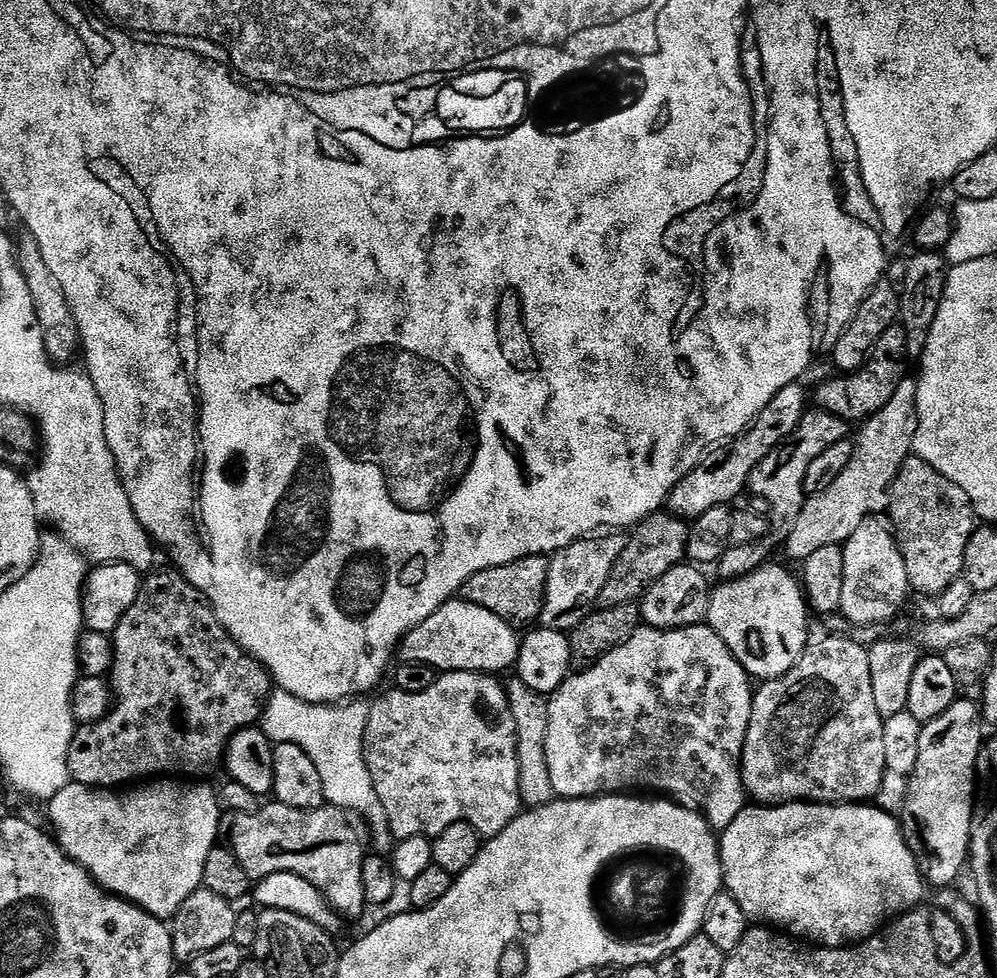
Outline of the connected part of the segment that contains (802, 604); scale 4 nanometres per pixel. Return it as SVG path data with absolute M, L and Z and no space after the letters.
M777 562L763 564L758 570L737 580L717 583L710 592L707 627L713 628L738 658L749 677L763 682L786 674L800 660L810 643L808 616L810 605L801 581Z

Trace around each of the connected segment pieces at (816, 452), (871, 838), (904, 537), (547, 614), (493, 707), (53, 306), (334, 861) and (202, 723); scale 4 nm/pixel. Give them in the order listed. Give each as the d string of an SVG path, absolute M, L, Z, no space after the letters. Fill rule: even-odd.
M809 407L802 422L798 422L794 434L790 434L790 438L786 438L778 447L770 450L770 454L766 454L762 462L758 462L754 474L750 474L748 479L747 491L752 496L766 498L766 502L770 502L772 511L770 520L773 525L791 526L798 518L798 514L802 514L802 506L806 499L804 495L806 470L810 470L814 458L826 454L830 446L838 446L838 442L849 439L848 428L850 428L849 421L821 408Z
M781 802L775 806L746 806L742 810L742 814L738 814L738 818L734 818L734 822L730 822L730 826L723 829L720 841L720 861L724 867L724 888L730 895L736 899L738 906L742 906L742 910L747 914L749 921L755 922L760 926L771 926L773 929L779 930L793 938L803 938L805 941L811 942L813 945L821 948L843 948L853 944L860 943L861 940L873 936L875 932L880 931L893 918L917 907L916 904L924 896L924 888L926 889L926 881L923 873L920 872L920 862L916 855L910 850L907 840L904 838L904 830L901 821L897 819L891 812L884 812L879 806L873 806L868 802L857 802L855 804L814 804L811 802Z
M913 454L894 478L892 491L888 493L887 515L900 543L913 593L940 596L963 577L966 546L976 533L978 517L962 486L950 482L946 474L938 474L934 466Z
M600 534L595 538L576 540L568 548L555 553L548 562L544 609L540 611L539 627L568 634L578 626L578 622L586 619L589 610L597 607L602 586L606 586L606 578L610 578L610 570L614 570L625 543L623 535Z
M446 672L437 675L434 686L430 690L422 690L422 694L406 694L399 690L391 690L375 705L368 709L368 725L364 735L364 757L370 770L370 778L378 798L382 802L382 810L386 810L388 831L397 841L415 836L434 838L446 830L446 826L454 826L454 822L465 820L470 826L480 831L481 837L491 838L506 830L510 822L515 820L522 811L520 791L518 790L518 742L514 714L510 710L508 693L503 683L499 684L497 677L483 672Z
M26 230L21 231L19 240L18 236L18 251L16 252L16 263L20 265L20 273L23 278L23 287L27 288L28 296L32 299L36 313L38 314L38 322L44 331L44 345L48 351L48 356L57 365L64 366L68 360L77 359L78 349L81 347L80 332L76 328L76 319L72 316L70 306L66 302L66 294L62 294L62 286L58 283L58 278L54 278L54 273L50 270L50 266L46 266L46 258L42 258L42 250L38 246L38 242Z
M279 802L265 803L258 812L245 812L235 817L236 825L232 828L230 847L238 862L242 862L242 870L254 882L265 880L270 874L293 872L306 882L310 882L328 899L328 903L336 909L341 917L360 916L366 909L364 887L362 886L362 866L366 849L351 824L349 813L343 808L325 806L314 810L298 810L294 806L286 806Z
M153 571L141 583L139 598L111 633L114 662L110 687L114 703L107 716L76 729L68 751L68 775L75 783L116 790L165 774L208 778L219 764L221 767L225 763L228 743L235 732L253 727L263 717L268 697L274 691L272 677L249 652L236 645L221 626L210 601L179 571L160 571Z

